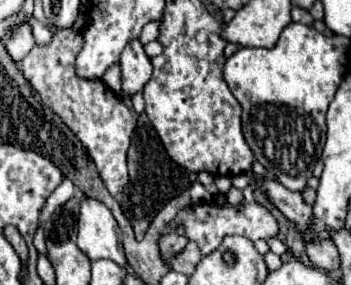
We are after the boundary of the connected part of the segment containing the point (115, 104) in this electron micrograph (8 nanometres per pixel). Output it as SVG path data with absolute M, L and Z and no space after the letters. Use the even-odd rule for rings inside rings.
M59 30L51 44L35 46L21 62L19 70L25 80L37 90L43 104L49 106L81 140L87 154L93 158L107 190L115 196L129 182L127 148L137 120L123 100L119 100L103 80L79 80L75 76L75 60L83 48L83 34L75 30Z

